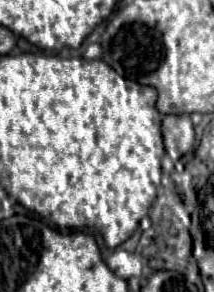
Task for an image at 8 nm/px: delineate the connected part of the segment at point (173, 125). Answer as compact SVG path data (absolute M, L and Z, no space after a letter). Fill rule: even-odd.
M165 115L163 141L165 141L166 154L173 161L179 161L193 147L193 141L195 141L193 123L189 115Z

